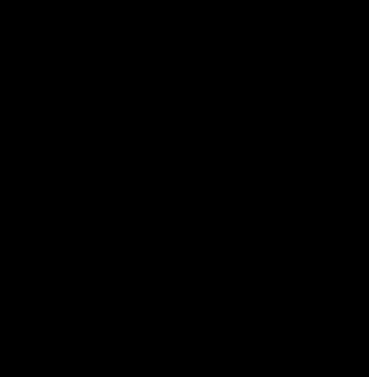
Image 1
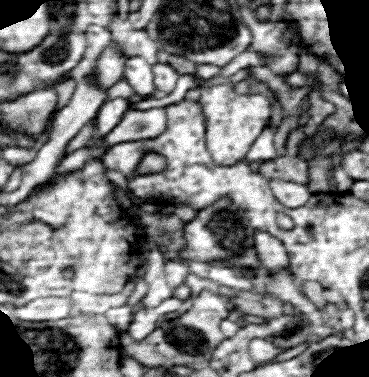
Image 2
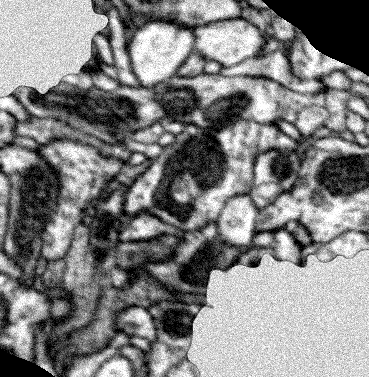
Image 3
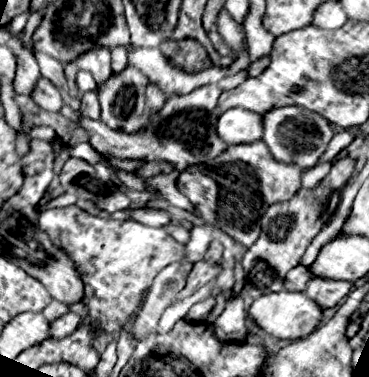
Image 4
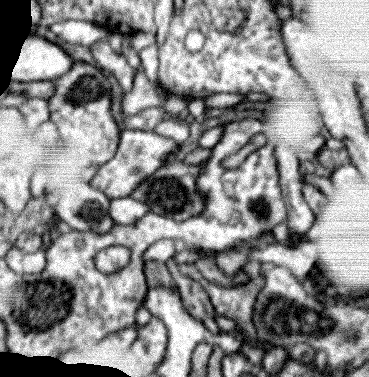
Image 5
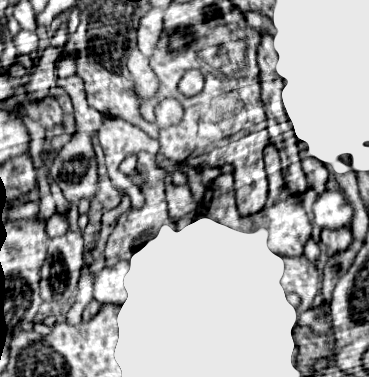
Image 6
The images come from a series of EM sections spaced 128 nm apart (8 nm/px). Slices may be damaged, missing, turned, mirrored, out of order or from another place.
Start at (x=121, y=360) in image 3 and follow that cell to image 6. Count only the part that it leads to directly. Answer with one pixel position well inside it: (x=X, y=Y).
(x=331, y=209)

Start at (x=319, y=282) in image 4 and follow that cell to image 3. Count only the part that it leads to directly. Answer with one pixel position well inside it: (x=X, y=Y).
(x=200, y=10)

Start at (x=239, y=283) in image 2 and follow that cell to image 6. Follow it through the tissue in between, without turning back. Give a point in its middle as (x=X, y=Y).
(x=119, y=140)

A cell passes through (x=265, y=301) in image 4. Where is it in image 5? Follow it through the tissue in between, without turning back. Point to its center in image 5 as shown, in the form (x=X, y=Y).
(x=30, y=60)

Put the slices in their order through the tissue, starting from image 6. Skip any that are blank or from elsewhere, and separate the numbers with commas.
6, 2, 5, 4, 3

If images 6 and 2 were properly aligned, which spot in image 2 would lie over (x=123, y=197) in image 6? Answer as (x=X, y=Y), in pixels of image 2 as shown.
(x=199, y=291)

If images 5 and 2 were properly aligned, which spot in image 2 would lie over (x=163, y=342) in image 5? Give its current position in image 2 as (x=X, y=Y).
(x=356, y=150)

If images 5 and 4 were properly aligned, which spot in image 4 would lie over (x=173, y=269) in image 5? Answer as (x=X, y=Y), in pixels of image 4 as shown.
(x=235, y=62)

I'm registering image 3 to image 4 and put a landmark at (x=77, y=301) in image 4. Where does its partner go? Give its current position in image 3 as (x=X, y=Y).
(x=10, y=160)

